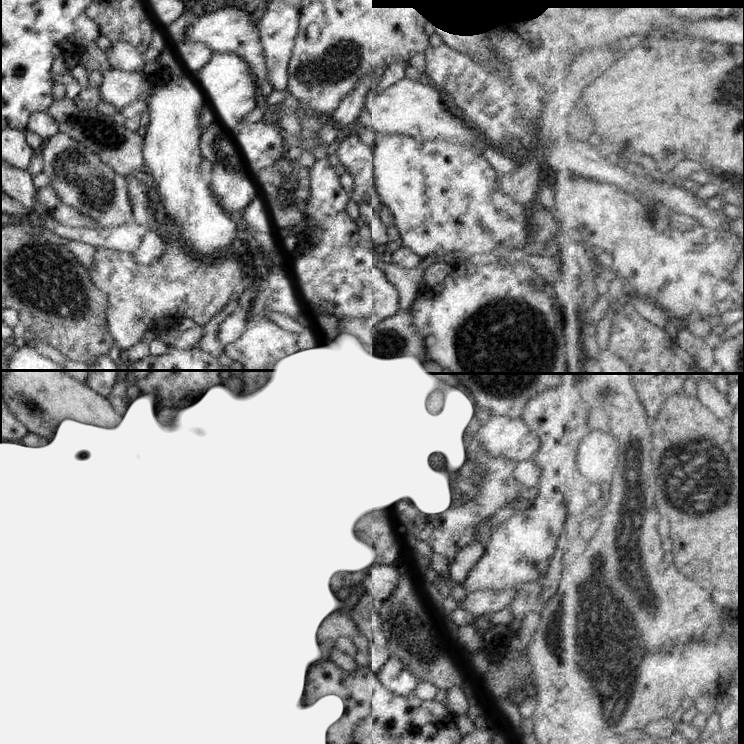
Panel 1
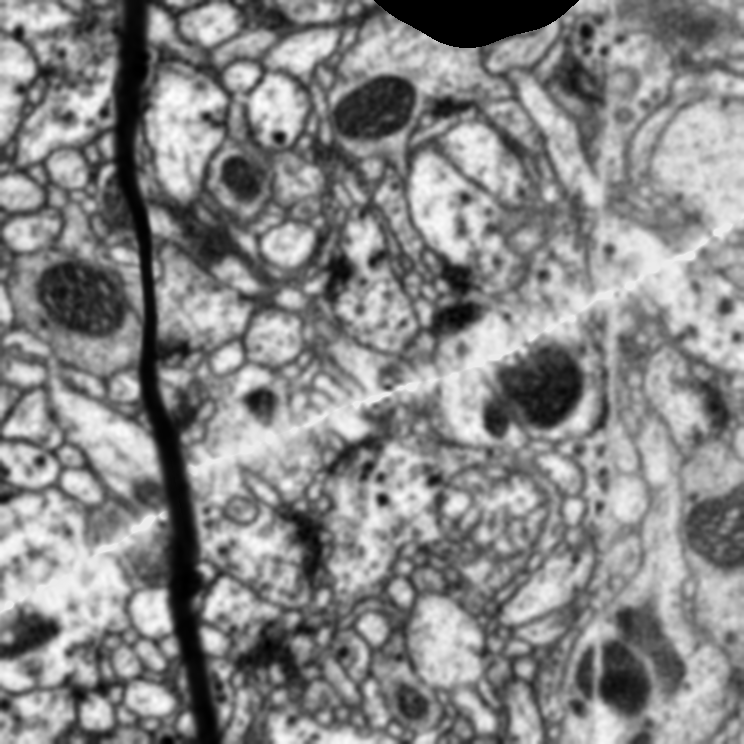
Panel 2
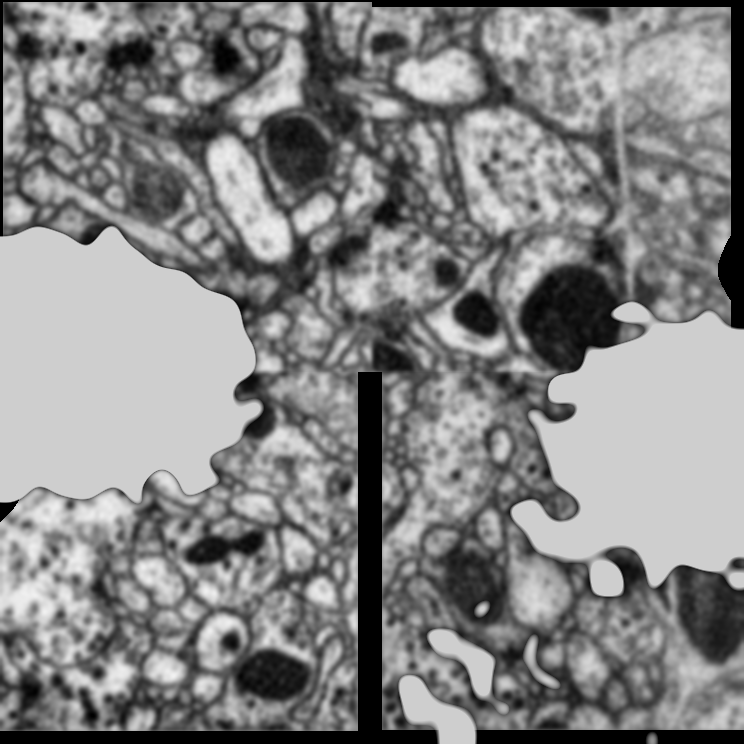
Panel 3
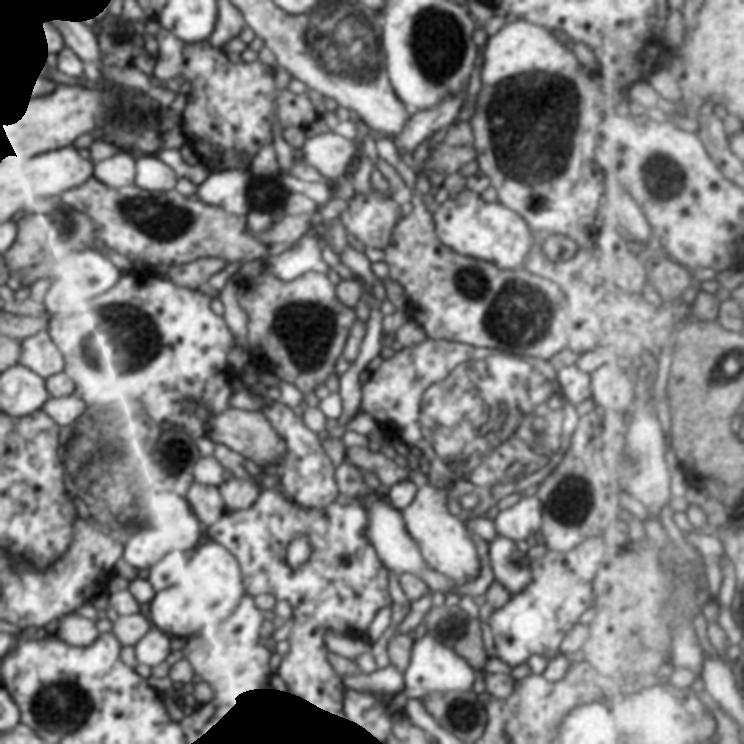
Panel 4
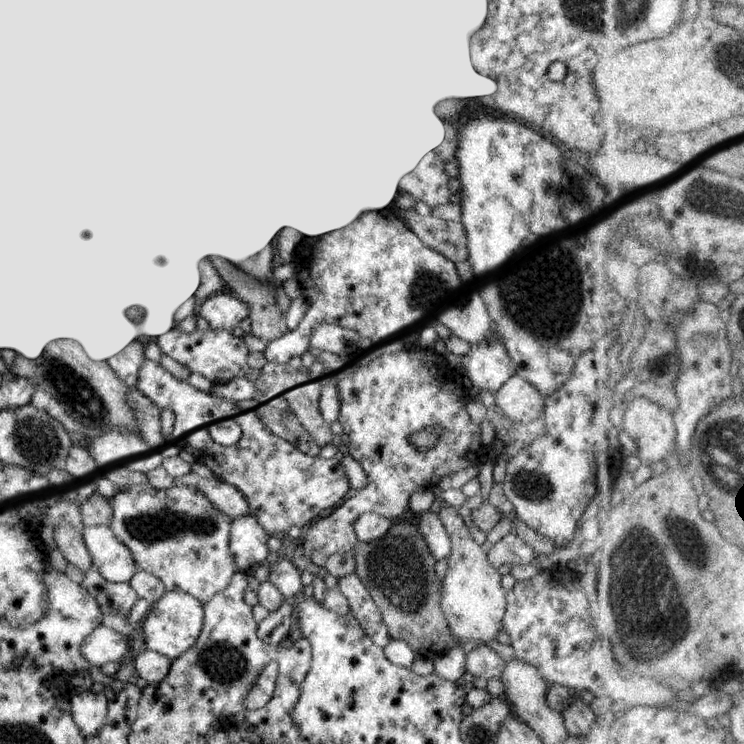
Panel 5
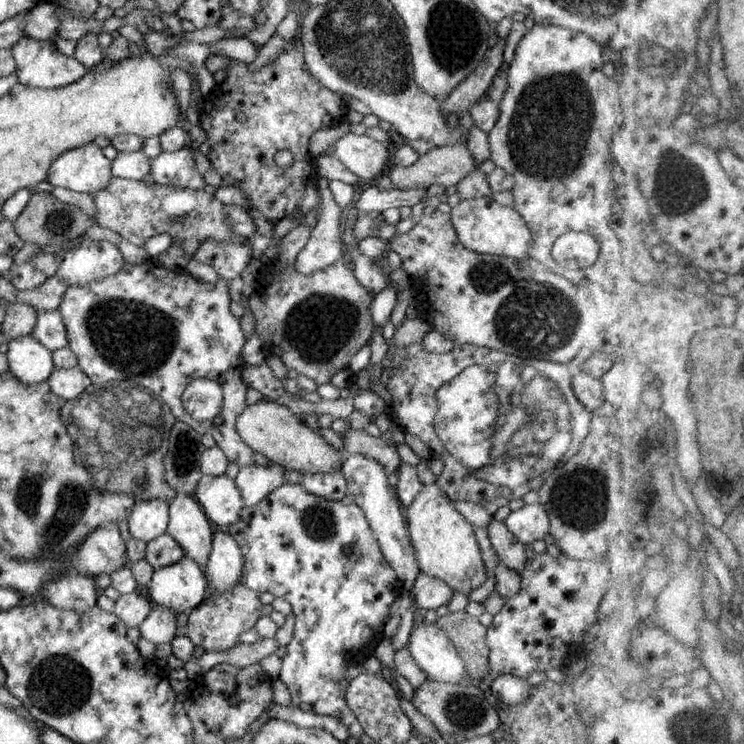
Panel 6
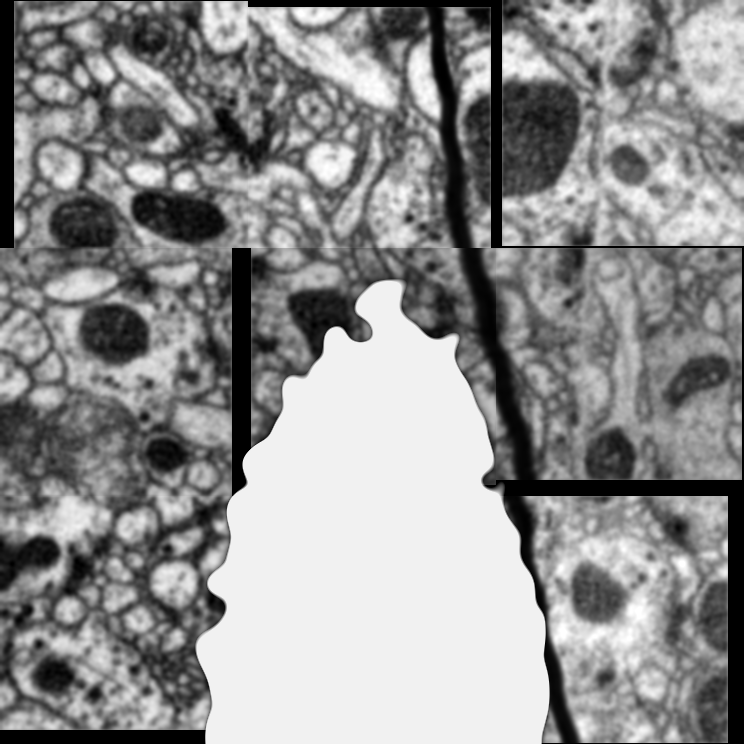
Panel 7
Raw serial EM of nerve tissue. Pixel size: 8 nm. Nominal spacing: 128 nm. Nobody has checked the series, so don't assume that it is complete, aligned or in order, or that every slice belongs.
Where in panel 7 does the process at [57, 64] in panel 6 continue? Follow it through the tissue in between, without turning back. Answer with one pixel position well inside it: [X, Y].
[51, 87]

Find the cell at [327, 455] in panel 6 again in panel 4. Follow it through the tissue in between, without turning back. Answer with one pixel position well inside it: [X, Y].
[249, 433]

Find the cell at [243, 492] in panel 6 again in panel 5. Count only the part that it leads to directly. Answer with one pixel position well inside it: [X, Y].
[178, 535]

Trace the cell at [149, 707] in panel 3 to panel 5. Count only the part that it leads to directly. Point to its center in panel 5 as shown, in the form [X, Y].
[90, 710]

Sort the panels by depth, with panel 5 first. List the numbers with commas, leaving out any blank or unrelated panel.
5, 3, 1, 2, 7, 4, 6

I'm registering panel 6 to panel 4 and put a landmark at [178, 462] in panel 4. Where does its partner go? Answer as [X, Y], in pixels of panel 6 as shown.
[192, 456]

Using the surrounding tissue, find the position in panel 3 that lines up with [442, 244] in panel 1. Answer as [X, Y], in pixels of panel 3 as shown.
[504, 215]

